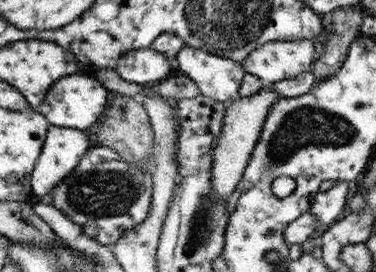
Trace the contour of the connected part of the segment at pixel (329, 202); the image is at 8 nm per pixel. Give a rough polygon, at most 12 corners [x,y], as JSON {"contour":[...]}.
{"contour":[[339,181],[313,198],[317,227],[348,211],[348,183]]}

